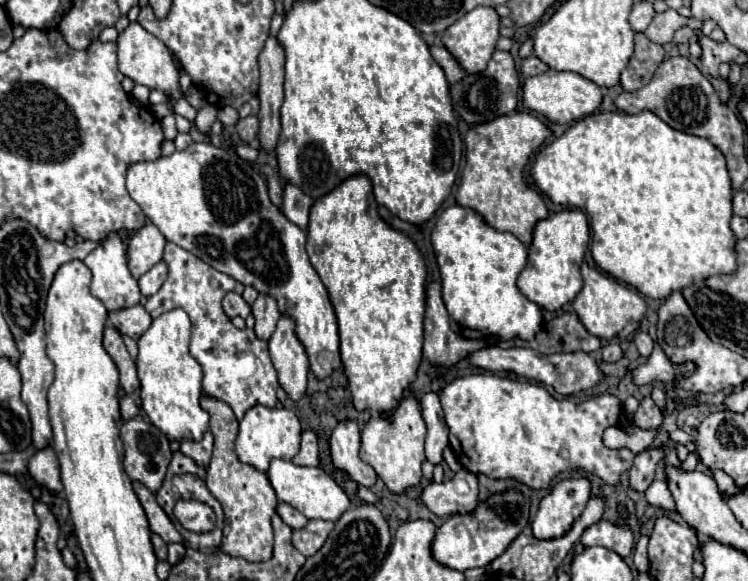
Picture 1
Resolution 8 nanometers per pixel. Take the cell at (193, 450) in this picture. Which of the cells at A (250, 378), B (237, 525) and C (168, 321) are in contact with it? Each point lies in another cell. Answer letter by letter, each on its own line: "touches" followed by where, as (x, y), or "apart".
A: apart
B: touches (212, 448)
C: touches (194, 440)

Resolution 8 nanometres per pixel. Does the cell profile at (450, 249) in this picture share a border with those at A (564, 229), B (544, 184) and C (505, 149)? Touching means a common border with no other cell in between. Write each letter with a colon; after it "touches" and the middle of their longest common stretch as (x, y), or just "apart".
A: touches (519, 288)
B: apart
C: touches (489, 224)

